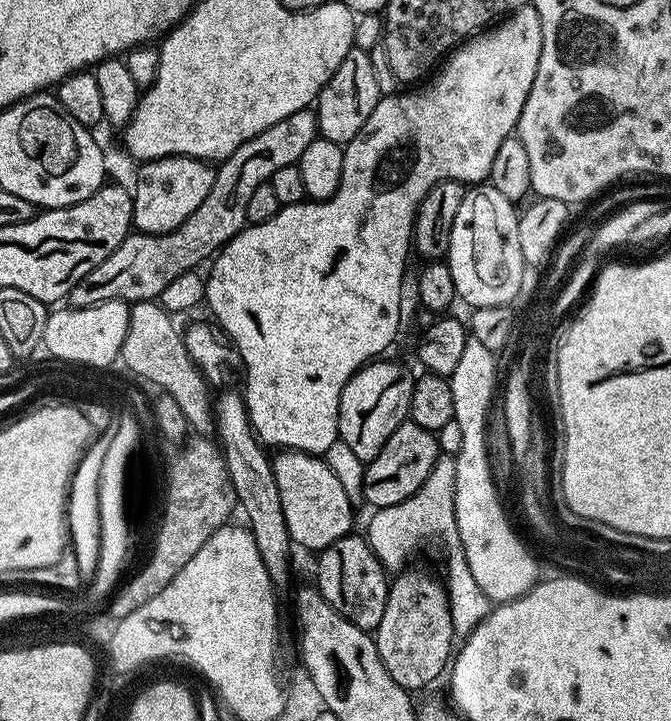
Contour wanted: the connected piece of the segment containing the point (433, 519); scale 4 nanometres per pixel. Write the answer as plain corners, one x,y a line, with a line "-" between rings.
443,454
437,456
426,482
422,482
422,486
415,494
394,506
377,508
371,513
366,539
374,550
378,562
382,562
385,570
392,574
399,573
407,565
404,563
419,548
428,548
431,544
453,544
453,548
448,552
446,587
452,615
452,631
457,637
463,638
472,633
491,614
494,604
482,590
482,586
474,582
474,574
470,574
464,549
456,546
460,543
460,535
456,529
454,510
455,477
456,457

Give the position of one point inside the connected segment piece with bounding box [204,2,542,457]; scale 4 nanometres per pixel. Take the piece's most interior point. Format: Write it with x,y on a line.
309,297

